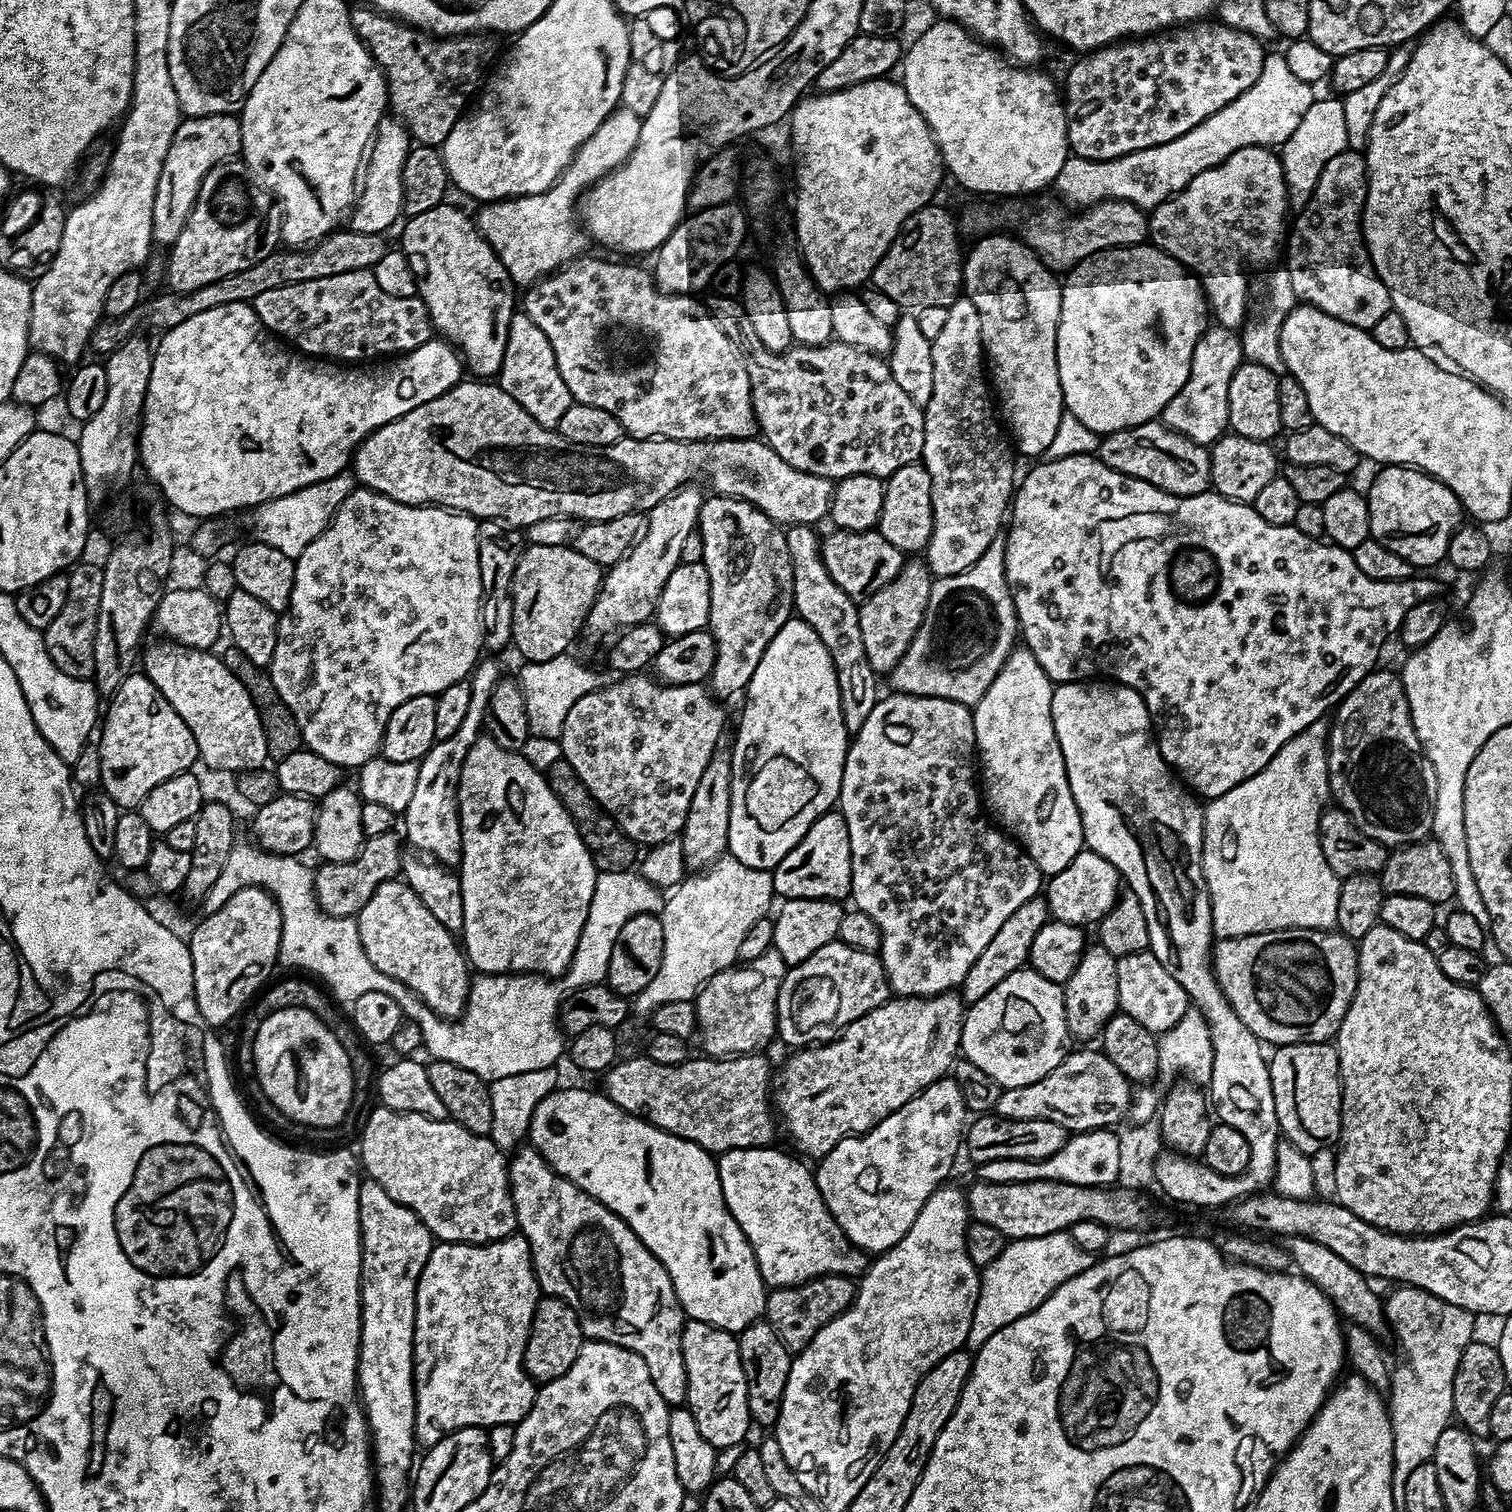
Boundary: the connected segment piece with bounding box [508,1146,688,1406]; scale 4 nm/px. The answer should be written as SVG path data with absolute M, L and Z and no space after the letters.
M520 1146L511 1153L508 1162L508 1184L512 1188L512 1201L516 1211L516 1227L525 1236L532 1251L532 1267L540 1281L544 1296L555 1296L579 1310L580 1329L590 1340L614 1342L626 1350L634 1350L650 1366L650 1378L658 1386L658 1394L670 1406L680 1406L687 1401L686 1362L682 1358L682 1330L685 1314L674 1294L670 1274L650 1250L602 1202L586 1194L574 1182L562 1178L531 1146Z

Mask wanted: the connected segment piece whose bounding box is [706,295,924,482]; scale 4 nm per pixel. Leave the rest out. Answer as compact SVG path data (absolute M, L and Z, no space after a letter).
M717 295L711 299L706 304L708 311L714 322L722 326L722 334L734 342L746 366L746 374L750 374L752 409L759 435L782 462L790 462L794 470L835 482L854 474L886 478L894 474L894 470L915 464L923 457L924 409L914 406L910 397L898 387L898 382L894 382L894 374L890 374L885 357L839 342L793 346L784 352L771 352L758 342L758 334L754 334L754 326L750 318L746 318L746 310L739 299Z

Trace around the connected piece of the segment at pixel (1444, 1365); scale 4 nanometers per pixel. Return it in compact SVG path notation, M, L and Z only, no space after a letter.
M1396 1286L1393 1289L1384 1300L1384 1316L1391 1335L1396 1335L1404 1364L1391 1369L1391 1387L1386 1400L1394 1442L1392 1499L1400 1502L1404 1498L1406 1478L1413 1473L1414 1466L1431 1461L1442 1430L1449 1428L1453 1419L1455 1371L1464 1347L1474 1339L1474 1316L1465 1308L1423 1292L1421 1288Z

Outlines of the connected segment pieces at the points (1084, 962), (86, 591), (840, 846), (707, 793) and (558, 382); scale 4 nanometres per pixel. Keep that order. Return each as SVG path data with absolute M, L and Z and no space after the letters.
M1092 942L1085 947L1082 958L1070 974L1064 989L1064 1009L1066 1010L1066 1026L1069 1037L1080 1040L1092 1040L1103 1033L1106 1022L1116 1015L1120 1007L1118 998L1118 966L1117 956L1110 954L1106 946Z
M77 563L67 573L66 602L43 633L46 650L62 674L70 674L70 678L79 680L91 680L94 674L94 626L98 626L98 602L102 599L104 570L99 563L84 563Z
M833 810L819 816L810 830L806 830L798 846L794 846L794 850L790 850L790 854L786 854L786 858L771 869L771 874L776 896L784 900L818 898L843 901L852 891L852 855L850 834L839 811Z
M721 746L706 762L706 770L702 770L702 778L698 778L694 798L690 798L690 810L686 810L684 831L678 837L688 870L708 868L719 856L728 852L731 785L732 753L727 747Z
M522 310L513 312L510 318L506 354L502 358L498 383L543 428L555 429L562 414L566 414L566 410L574 403L566 382L562 382L562 374L558 374L558 358L546 334L542 334L539 326Z

